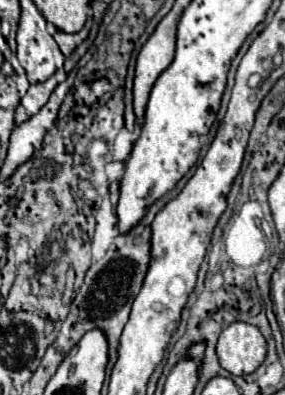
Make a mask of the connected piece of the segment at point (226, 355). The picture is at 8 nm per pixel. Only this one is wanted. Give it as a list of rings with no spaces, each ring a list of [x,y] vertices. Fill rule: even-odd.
[[[245,322],[229,324],[217,342],[217,356],[221,366],[235,374],[251,374],[255,372],[267,354],[267,342],[261,332]]]

